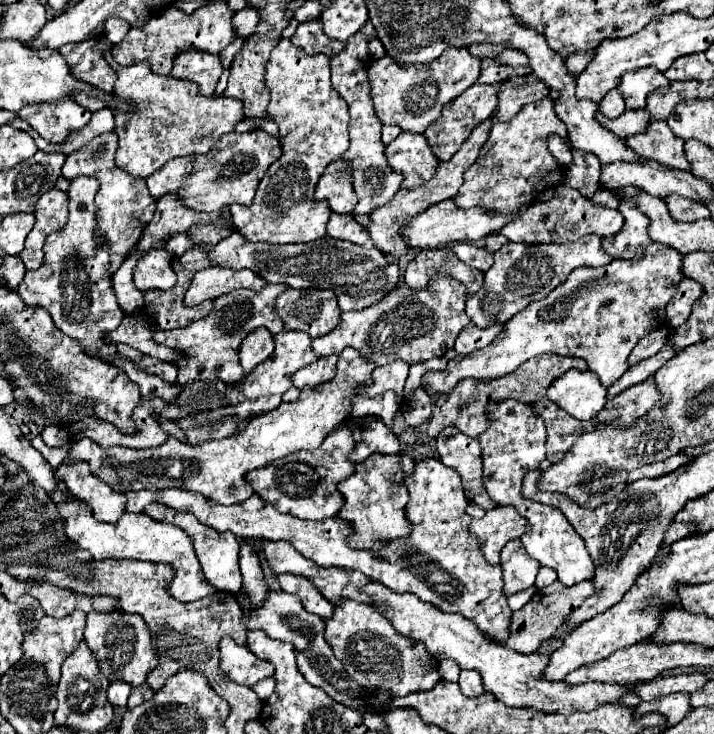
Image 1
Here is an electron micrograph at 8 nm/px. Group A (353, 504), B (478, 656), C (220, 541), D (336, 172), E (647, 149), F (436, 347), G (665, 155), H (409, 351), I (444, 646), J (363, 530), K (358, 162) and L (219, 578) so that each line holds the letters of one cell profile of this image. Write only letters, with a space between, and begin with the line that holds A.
A J
B I
C L
D
E G
F H
K

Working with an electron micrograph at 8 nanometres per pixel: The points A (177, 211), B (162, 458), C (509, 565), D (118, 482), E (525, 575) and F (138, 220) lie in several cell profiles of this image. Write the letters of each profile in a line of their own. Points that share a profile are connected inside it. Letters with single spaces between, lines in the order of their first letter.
A
B D
C E
F

